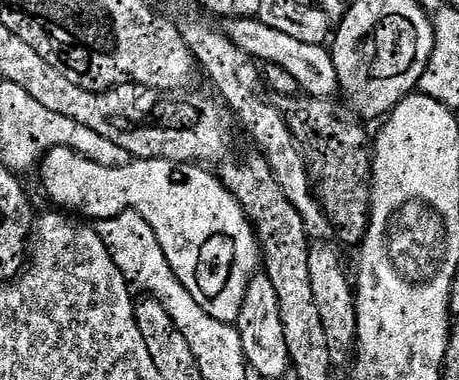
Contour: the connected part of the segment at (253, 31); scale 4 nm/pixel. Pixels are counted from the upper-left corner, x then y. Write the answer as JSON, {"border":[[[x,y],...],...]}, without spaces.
{"border":[[[259,18],[224,19],[221,30],[256,62],[262,62],[264,65],[266,65],[265,63],[276,64],[281,71],[288,72],[303,87],[300,89],[306,95],[331,98],[340,91],[337,66],[333,62],[330,51],[324,45],[298,41],[291,37],[286,30],[267,26]]]}

